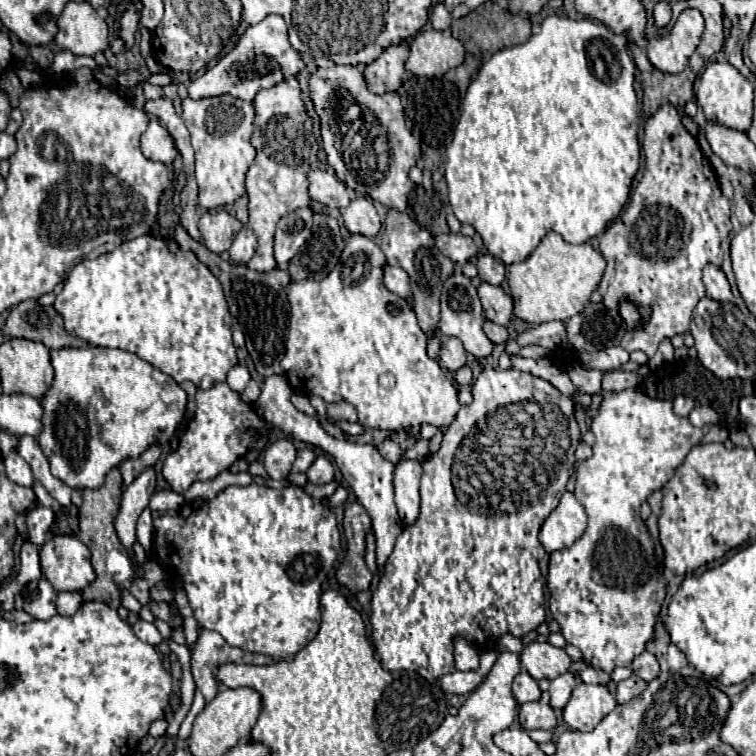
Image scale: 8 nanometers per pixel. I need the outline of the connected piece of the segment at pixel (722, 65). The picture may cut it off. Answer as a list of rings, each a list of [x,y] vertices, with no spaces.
[[[709,62],[697,82],[695,96],[697,96],[697,106],[703,108],[705,118],[709,122],[719,122],[723,126],[743,130],[743,132],[749,130],[753,118],[753,86],[729,62]]]

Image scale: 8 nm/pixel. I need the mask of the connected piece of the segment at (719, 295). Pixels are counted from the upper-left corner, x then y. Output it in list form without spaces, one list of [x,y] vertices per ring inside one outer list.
[[[705,266],[703,284],[705,284],[707,296],[711,300],[717,300],[717,302],[731,302],[733,300],[731,288],[729,288],[729,282],[727,282],[723,270],[719,270],[715,266]]]

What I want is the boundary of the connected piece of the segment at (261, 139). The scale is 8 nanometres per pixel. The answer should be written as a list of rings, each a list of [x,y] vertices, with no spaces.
[[[289,78],[269,90],[261,90],[253,104],[255,130],[251,134],[251,144],[257,150],[257,156],[245,176],[245,184],[249,196],[249,228],[255,232],[258,246],[245,266],[257,272],[270,272],[277,268],[273,258],[275,224],[295,208],[311,206],[311,196],[307,194],[307,172],[311,170],[311,164],[317,162],[321,146],[313,134],[313,120],[305,110],[297,78]]]

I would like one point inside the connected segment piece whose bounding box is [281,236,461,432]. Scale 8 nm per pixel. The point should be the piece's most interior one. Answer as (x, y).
(350, 339)

